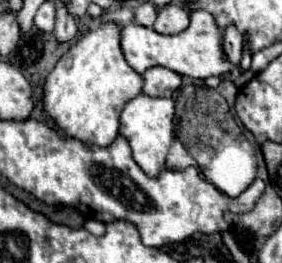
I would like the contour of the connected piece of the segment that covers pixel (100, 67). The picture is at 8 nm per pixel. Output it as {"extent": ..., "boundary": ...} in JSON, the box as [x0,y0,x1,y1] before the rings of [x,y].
{"extent":[44,21,144,147],"boundary":[[[114,21],[102,23],[86,31],[60,57],[44,83],[44,107],[56,125],[70,137],[84,143],[106,147],[114,141],[120,127],[120,111],[124,103],[142,93],[144,77],[138,75],[122,55],[122,27]]]}

